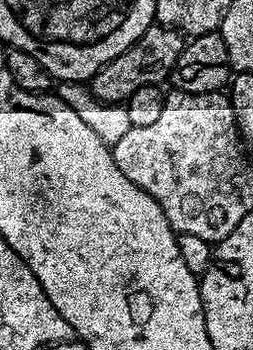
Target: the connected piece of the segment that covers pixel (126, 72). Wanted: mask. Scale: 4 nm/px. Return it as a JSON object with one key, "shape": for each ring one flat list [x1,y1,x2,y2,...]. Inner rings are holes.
{"shape":[[152,25,125,53,113,57,113,61,106,63,101,70,91,76,89,86,93,97,102,103,126,104,137,89,160,86,164,81,170,80,171,71,177,65,177,57,181,57,185,39,173,27,160,27]]}

